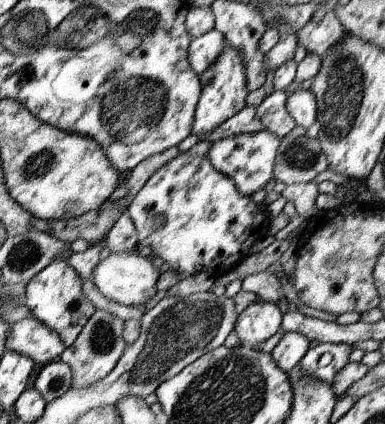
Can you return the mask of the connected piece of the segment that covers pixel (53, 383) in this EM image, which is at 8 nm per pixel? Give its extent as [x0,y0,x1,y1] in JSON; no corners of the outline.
[34,359,72,403]

